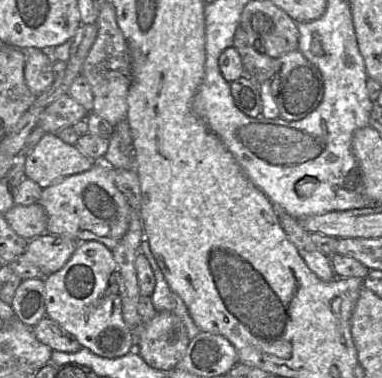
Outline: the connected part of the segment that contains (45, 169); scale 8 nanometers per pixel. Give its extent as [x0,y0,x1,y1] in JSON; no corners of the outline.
[22,133,101,189]

